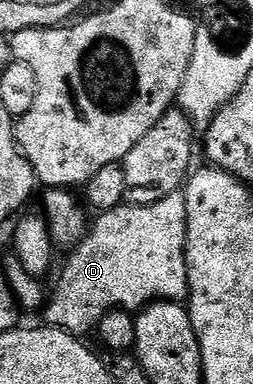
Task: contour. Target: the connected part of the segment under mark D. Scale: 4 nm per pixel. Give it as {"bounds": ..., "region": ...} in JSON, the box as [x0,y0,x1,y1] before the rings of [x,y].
{"bounds":[43,191,189,336],"region":[[[182,191],[173,192],[152,204],[132,205],[128,202],[98,215],[84,240],[67,260],[55,290],[48,295],[43,308],[44,323],[76,336],[89,335],[102,316],[111,309],[136,311],[154,300],[178,301],[188,295],[189,272],[186,270],[186,198]]]}

